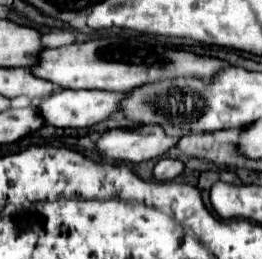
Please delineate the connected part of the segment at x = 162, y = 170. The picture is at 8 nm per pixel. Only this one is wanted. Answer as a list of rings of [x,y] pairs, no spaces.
[[[160,159],[154,169],[152,169],[152,175],[156,181],[170,181],[174,179],[176,175],[180,175],[184,169],[184,165],[176,159]]]

